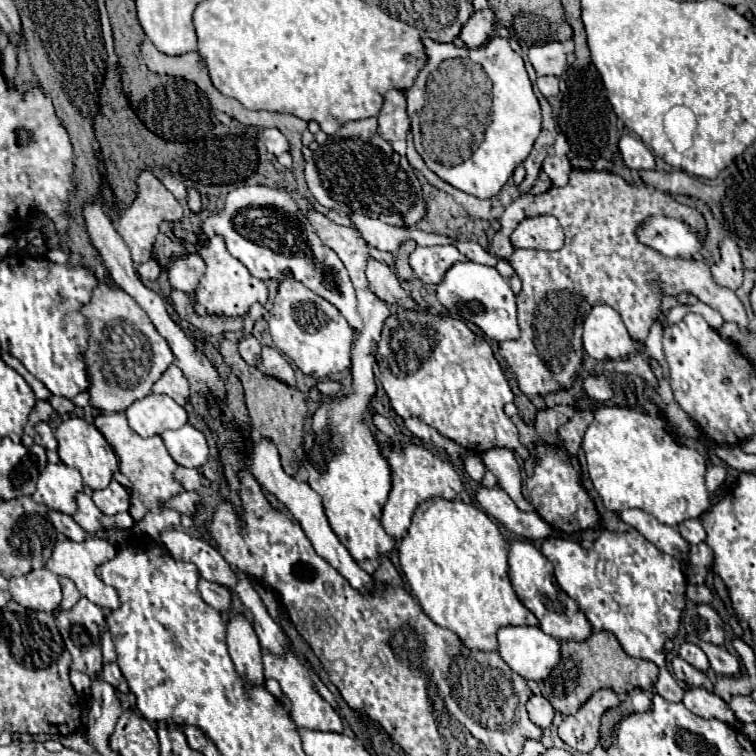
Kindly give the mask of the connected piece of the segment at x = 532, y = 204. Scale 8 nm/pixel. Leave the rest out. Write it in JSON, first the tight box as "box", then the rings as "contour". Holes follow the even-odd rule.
{"box":[492,170,748,400],"contour":[[[570,170],[570,180],[566,186],[556,188],[552,186],[544,194],[532,196],[532,194],[522,194],[520,200],[514,200],[502,214],[500,224],[502,228],[494,234],[492,244],[495,255],[512,262],[514,272],[522,280],[522,290],[516,296],[518,304],[518,324],[520,324],[520,338],[518,340],[506,340],[500,342],[500,356],[506,362],[508,370],[512,372],[518,388],[522,394],[526,394],[530,400],[536,396],[544,396],[554,390],[562,388],[572,388],[578,374],[582,372],[582,320],[586,312],[592,308],[592,302],[608,302],[608,294],[612,292],[612,302],[614,310],[622,318],[650,318],[654,322],[658,318],[658,308],[664,296],[678,296],[680,292],[690,292],[704,304],[712,306],[722,314],[724,320],[736,322],[742,332],[748,330],[748,316],[744,312],[742,302],[738,296],[728,290],[718,286],[712,280],[710,266],[704,260],[666,260],[664,256],[658,256],[658,252],[650,252],[650,248],[642,248],[638,240],[634,240],[634,224],[638,220],[644,220],[646,216],[652,214],[666,214],[674,216],[678,220],[686,220],[690,226],[698,228],[702,236],[706,234],[706,222],[700,212],[696,212],[690,206],[684,206],[676,202],[670,194],[660,192],[640,180],[640,176],[634,176],[634,184],[628,184],[622,176],[608,172],[608,170]],[[536,214],[552,214],[558,218],[566,242],[564,248],[558,252],[542,252],[536,249],[515,249],[510,244],[510,234],[518,226],[518,222],[524,216],[536,216]]]}

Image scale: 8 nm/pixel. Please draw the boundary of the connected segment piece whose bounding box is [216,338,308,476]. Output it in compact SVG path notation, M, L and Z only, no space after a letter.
M222 338L216 348L222 354L224 362L232 368L232 372L240 378L240 382L244 386L246 406L248 406L248 414L250 414L254 432L258 432L260 436L264 436L264 438L268 438L276 444L278 454L282 458L284 472L290 474L290 476L296 476L300 458L304 456L304 450L302 450L304 430L302 430L302 426L304 426L304 420L306 420L306 414L308 414L304 392L300 392L298 388L292 388L286 382L282 382L274 376L268 376L268 374L260 372L258 368L250 366L248 362L244 362L242 356L238 354L236 346L228 338Z

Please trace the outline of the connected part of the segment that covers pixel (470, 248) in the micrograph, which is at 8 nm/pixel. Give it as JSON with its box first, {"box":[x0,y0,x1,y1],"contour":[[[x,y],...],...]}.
{"box":[454,242,496,266],"contour":[[[456,242],[454,244],[462,254],[466,254],[472,262],[478,262],[478,264],[486,264],[486,266],[496,266],[496,256],[490,256],[480,244],[476,242]]]}

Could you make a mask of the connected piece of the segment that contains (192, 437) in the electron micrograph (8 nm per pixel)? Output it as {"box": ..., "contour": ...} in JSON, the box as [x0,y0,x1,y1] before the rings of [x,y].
{"box":[162,424,210,468],"contour":[[[184,424],[178,430],[166,430],[162,434],[164,444],[170,456],[186,468],[200,468],[206,464],[210,450],[202,430],[194,428],[192,424]]]}

